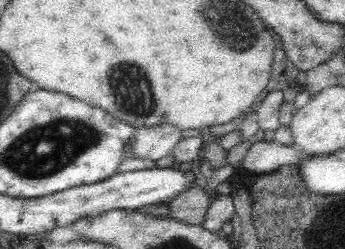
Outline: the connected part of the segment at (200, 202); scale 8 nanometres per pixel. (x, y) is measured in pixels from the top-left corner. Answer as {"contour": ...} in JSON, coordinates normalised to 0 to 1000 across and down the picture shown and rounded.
{"contour":[[[559,735],[548,759],[519,771],[472,819],[490,835],[487,871],[536,900],[577,904],[600,855],[606,811],[588,759]]]}

